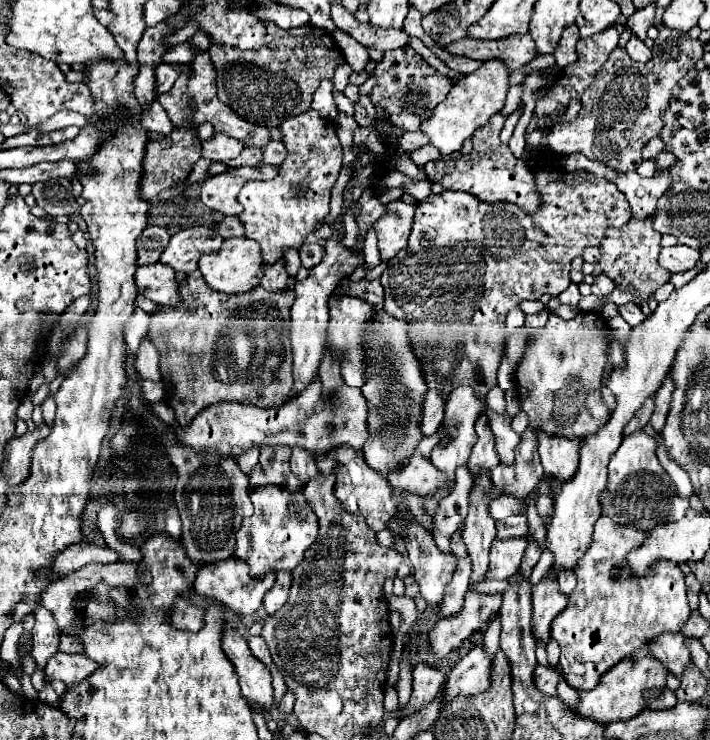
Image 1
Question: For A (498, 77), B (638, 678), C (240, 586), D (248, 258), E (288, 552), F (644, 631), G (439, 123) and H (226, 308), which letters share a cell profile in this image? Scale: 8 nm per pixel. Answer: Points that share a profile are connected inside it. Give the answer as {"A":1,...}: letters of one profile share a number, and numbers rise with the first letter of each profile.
{"A":1,"B":2,"C":3,"D":4,"E":5,"F":6,"G":1,"H":7}

